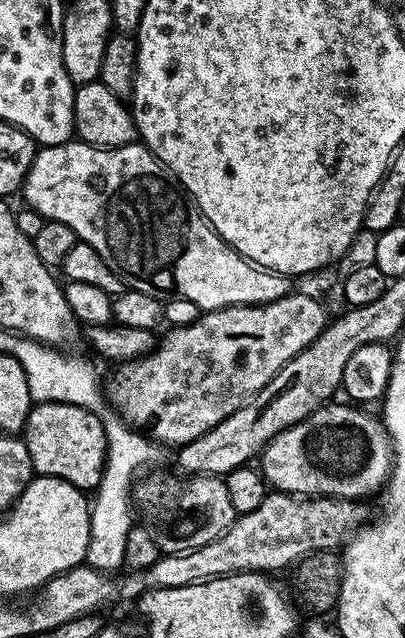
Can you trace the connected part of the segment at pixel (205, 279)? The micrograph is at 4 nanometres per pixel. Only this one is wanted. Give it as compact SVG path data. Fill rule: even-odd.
M83 142L49 144L41 147L37 151L34 162L24 179L23 196L25 202L40 215L40 218L62 222L66 226L70 226L70 230L76 232L77 241L94 246L94 250L98 250L98 258L102 258L102 262L106 262L106 266L110 266L110 270L114 270L114 274L118 274L118 278L124 281L125 285L133 292L150 294L157 298L171 298L175 295L181 296L182 298L190 298L190 302L197 304L204 312L213 312L216 308L228 308L229 306L238 306L239 304L269 304L293 291L293 277L283 276L281 272L271 272L269 268L260 268L252 263L251 260L234 251L214 231L212 225L205 220L200 209L192 203L188 193L181 188L179 180L165 168L164 164L150 149L144 147L143 143L133 142L121 148L95 148L93 144Z

